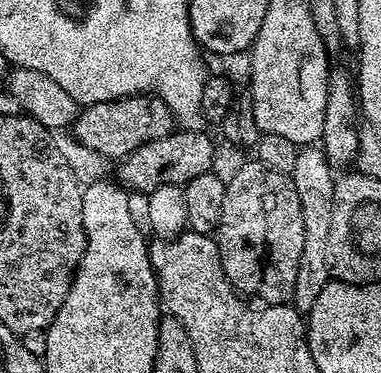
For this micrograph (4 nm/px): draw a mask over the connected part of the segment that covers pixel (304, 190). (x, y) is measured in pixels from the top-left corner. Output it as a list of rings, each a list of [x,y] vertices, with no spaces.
[[[304,147],[299,150],[290,174],[294,187],[298,191],[298,203],[302,203],[302,259],[298,259],[298,279],[294,283],[294,295],[291,304],[307,315],[314,307],[314,299],[322,292],[322,287],[330,280],[326,242],[330,240],[330,215],[334,207],[334,187],[336,177],[332,164],[326,159],[323,148]]]

